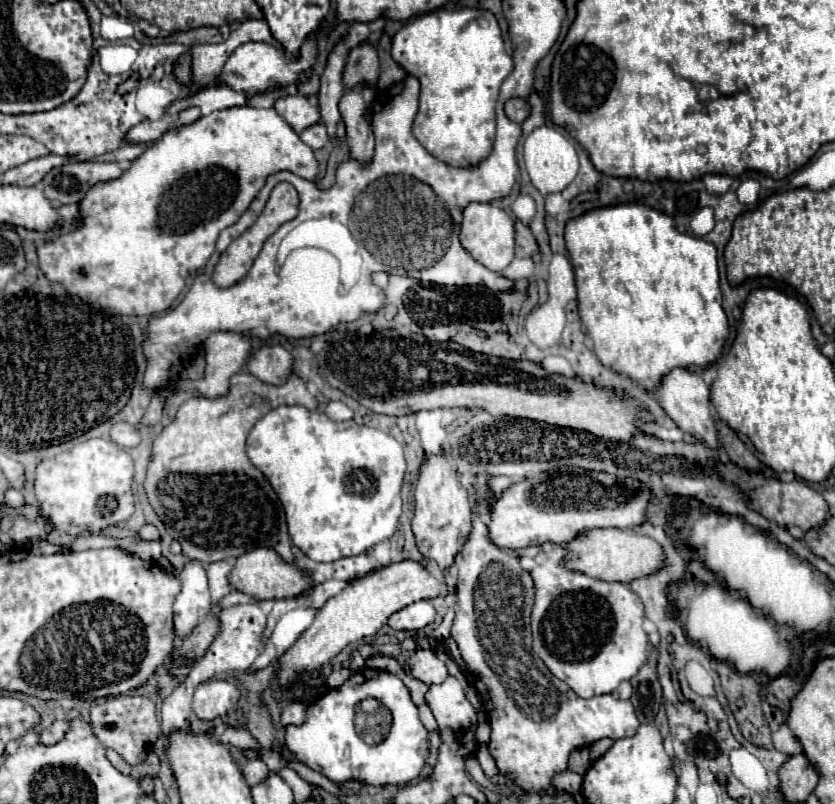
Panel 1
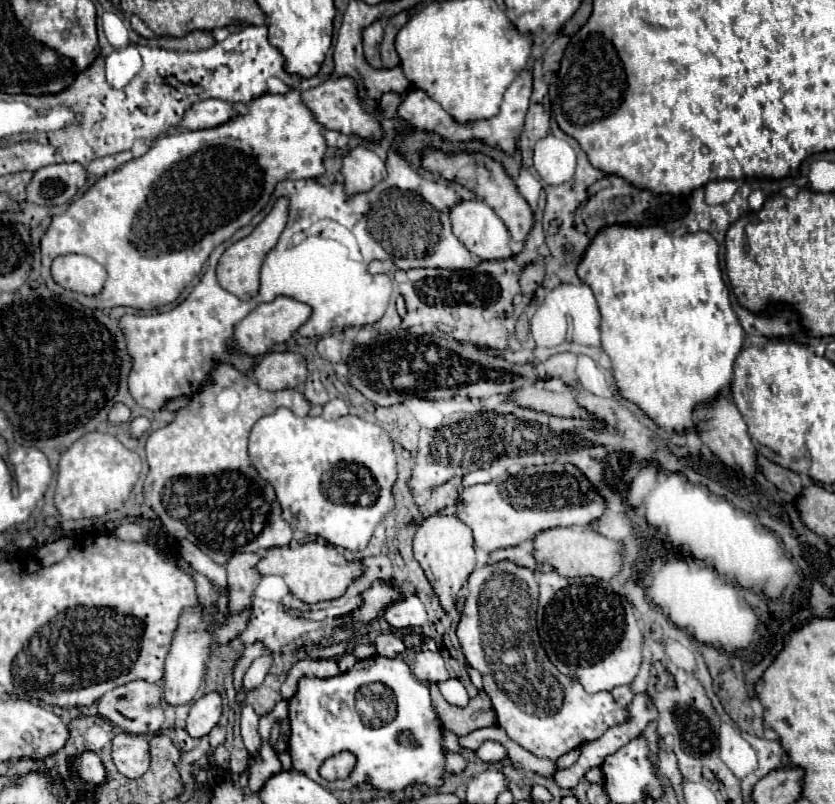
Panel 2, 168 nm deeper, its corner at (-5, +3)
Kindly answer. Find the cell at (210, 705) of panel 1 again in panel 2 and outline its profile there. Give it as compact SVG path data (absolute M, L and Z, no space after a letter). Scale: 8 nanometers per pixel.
M217 692L201 696L197 702L193 702L189 718L187 718L187 732L191 738L201 738L211 732L213 726L217 726L221 718L221 696Z

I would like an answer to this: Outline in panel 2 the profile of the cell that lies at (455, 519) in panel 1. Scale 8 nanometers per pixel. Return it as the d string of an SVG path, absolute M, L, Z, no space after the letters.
M433 514L427 520L423 520L417 526L415 542L413 542L413 552L415 560L421 564L429 584L433 586L439 604L445 612L451 612L455 602L457 602L457 592L461 586L467 582L469 574L477 568L477 558L475 558L475 548L473 548L473 536L471 528L467 528L459 518L455 516L441 516Z

